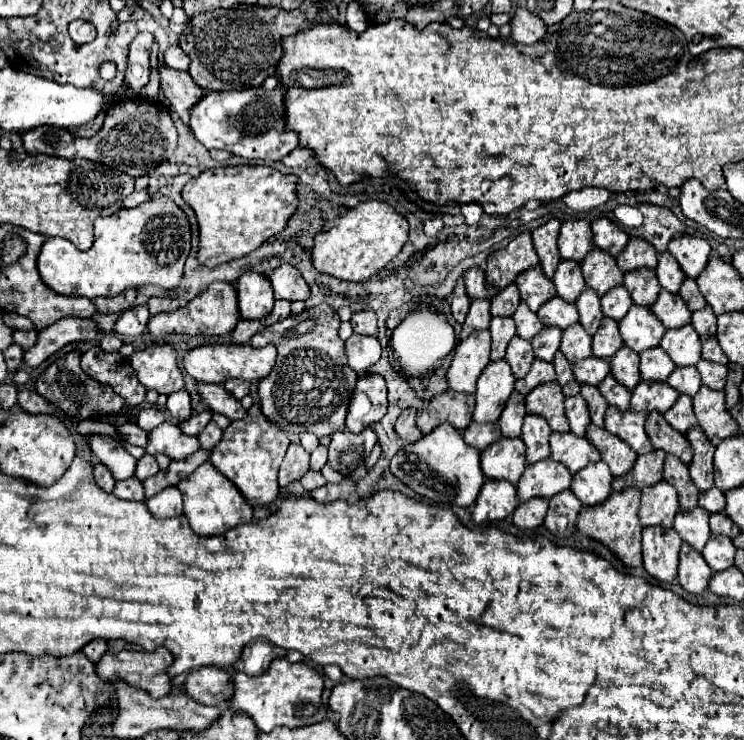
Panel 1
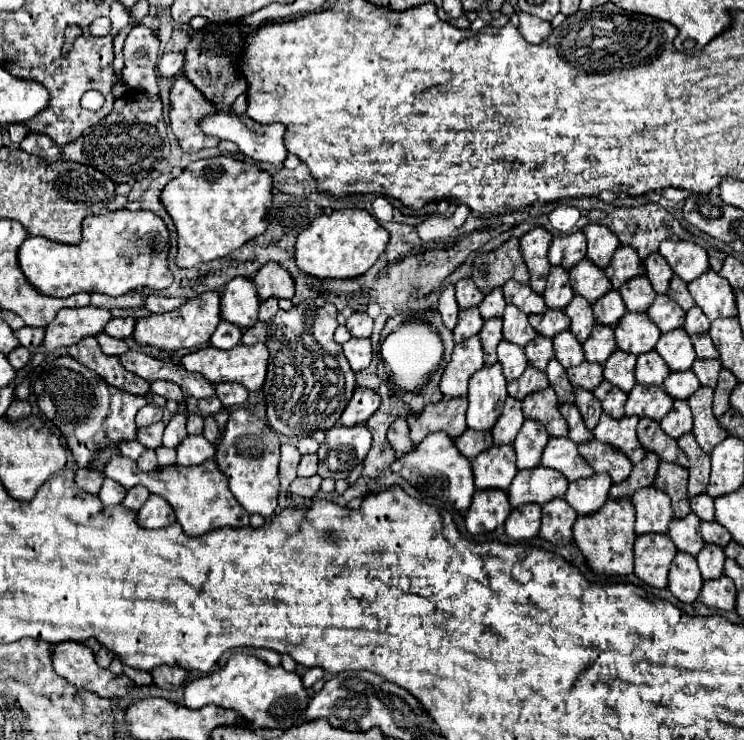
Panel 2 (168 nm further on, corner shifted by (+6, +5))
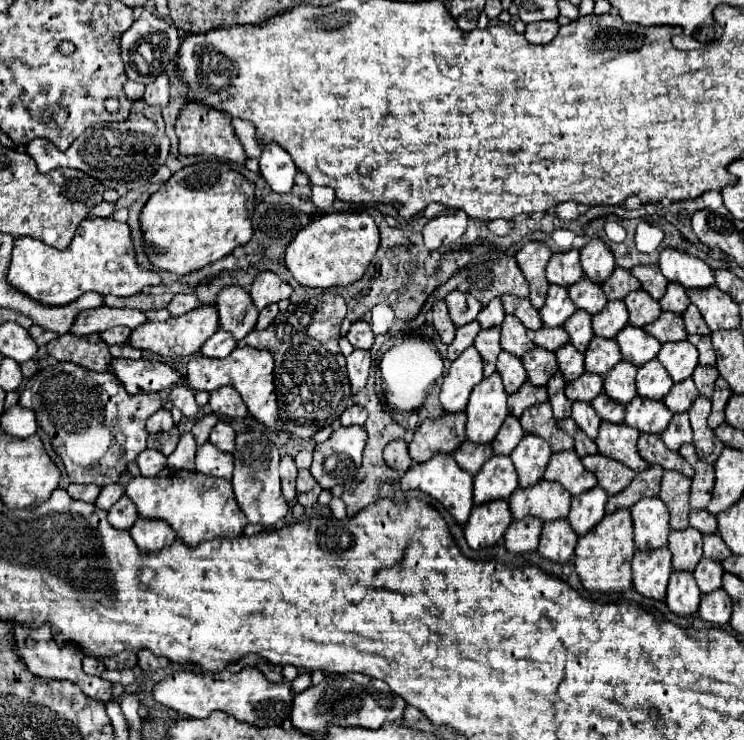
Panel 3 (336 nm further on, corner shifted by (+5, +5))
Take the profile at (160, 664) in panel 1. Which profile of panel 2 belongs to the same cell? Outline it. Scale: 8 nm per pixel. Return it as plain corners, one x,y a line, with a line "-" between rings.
59,643
51,651
53,669
57,675
73,683
75,687
89,689
99,697
113,699
123,697
133,689
127,675
115,677
109,669
101,669
95,663
93,651
83,643

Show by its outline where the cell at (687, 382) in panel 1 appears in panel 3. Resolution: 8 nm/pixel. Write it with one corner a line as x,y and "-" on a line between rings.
688,377
684,383
674,383
670,393
666,395
664,403
672,409
672,413
684,413
690,409
692,401
698,397
698,389
694,387
694,381

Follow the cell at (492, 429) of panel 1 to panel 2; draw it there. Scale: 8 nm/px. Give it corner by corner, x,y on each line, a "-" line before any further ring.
465,431
463,435
459,435
455,439
455,447
459,449
461,455
465,455
467,459
475,459
481,451
487,451
493,447
491,441
491,433
489,431

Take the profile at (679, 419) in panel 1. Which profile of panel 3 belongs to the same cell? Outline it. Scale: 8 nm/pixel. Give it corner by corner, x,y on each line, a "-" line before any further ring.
688,413
674,415
670,425
666,427
666,431
662,431
660,437
666,443
666,447
672,451
678,451
680,445
684,443
692,443
692,427
688,421

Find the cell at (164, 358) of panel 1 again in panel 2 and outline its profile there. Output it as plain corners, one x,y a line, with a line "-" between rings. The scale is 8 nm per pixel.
157,381
157,383
151,383
151,389
153,393
169,399
169,401
175,401
175,403
187,403
187,395
183,395
181,387
177,387
175,383
169,383
169,381

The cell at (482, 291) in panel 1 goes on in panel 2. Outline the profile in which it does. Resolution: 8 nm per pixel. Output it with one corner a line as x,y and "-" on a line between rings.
461,279
455,283
455,291
457,291
457,305
461,311
469,309
469,307
477,307
483,301
483,293
475,287
475,283
471,279

